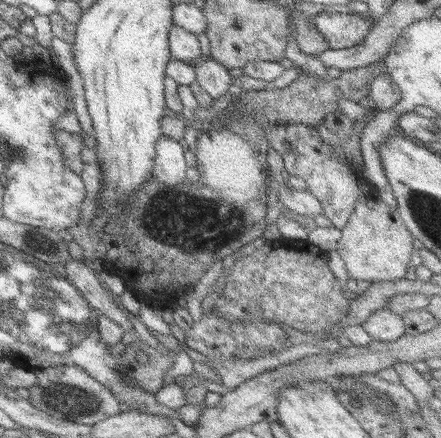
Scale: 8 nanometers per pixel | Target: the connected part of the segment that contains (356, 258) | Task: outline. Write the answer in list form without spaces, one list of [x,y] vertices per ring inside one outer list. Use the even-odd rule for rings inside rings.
[[[361,196],[344,227],[335,251],[340,255],[344,270],[352,280],[368,283],[396,281],[404,278],[410,255],[414,253],[412,236],[404,228],[396,209],[385,206],[374,196]]]

